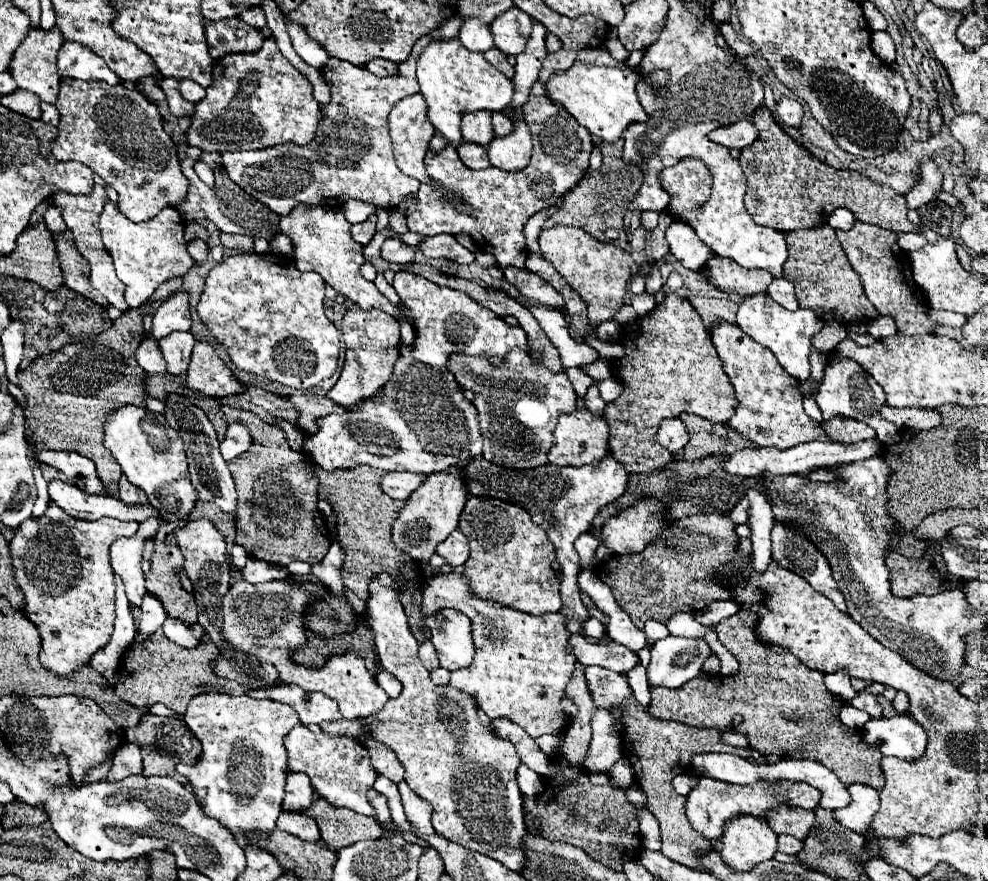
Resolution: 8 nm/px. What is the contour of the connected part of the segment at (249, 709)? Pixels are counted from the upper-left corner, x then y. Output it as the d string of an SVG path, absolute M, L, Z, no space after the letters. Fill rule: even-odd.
M203 693L203 695L195 695L189 701L183 721L191 729L191 733L201 741L203 753L193 767L177 767L177 771L189 779L189 785L193 787L195 797L203 807L203 811L219 819L219 823L223 823L235 835L243 835L247 831L261 831L265 835L271 833L281 813L283 787L285 787L287 751L283 739L295 725L299 725L299 715L295 715L291 707L269 699L257 701L247 695L233 697L233 695L219 695L219 693Z

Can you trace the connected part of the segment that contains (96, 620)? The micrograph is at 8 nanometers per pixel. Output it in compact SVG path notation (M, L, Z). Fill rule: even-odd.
M49 503L47 513L39 519L27 519L19 525L11 539L11 557L15 579L27 599L23 613L39 627L43 649L39 653L41 663L57 673L71 675L79 667L87 665L89 659L109 643L115 619L115 577L109 563L109 547L117 537L131 537L139 529L139 523L125 523L119 519L81 521L69 517L61 507Z

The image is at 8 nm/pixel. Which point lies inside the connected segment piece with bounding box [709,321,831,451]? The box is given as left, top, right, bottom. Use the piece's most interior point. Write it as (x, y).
(770, 412)

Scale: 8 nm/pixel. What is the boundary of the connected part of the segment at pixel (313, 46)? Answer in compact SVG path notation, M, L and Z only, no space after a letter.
M287 23L287 31L289 31L289 35L291 35L291 41L293 41L295 51L299 53L299 57L301 57L305 63L309 63L311 67L317 67L317 69L321 69L321 67L327 65L329 53L327 53L317 41L313 41L301 25L297 25L297 23Z

